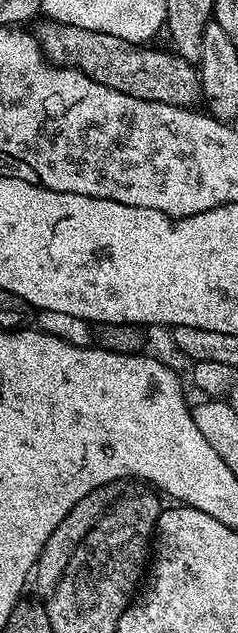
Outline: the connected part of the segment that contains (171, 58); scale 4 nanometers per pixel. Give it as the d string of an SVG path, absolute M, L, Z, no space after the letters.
M48 18L42 19L37 26L35 35L41 53L58 68L74 68L87 74L89 80L99 82L99 86L107 86L111 90L119 90L119 94L143 98L147 102L193 108L196 100L202 99L198 69L173 50L164 52L161 48L149 48L153 46L115 38L115 34L83 30L83 26L67 26L67 22Z

